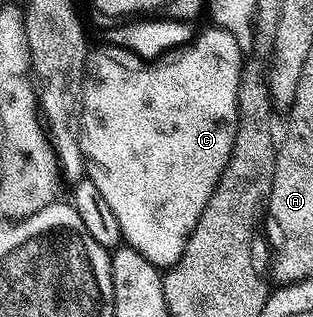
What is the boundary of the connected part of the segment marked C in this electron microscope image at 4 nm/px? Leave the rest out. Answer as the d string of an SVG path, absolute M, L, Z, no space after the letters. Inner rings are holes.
M212 25L209 31L204 31L200 36L193 38L190 45L185 46L175 57L167 61L156 61L151 65L136 65L140 67L127 67L116 59L111 59L104 51L89 50L84 61L84 84L82 85L82 109L80 110L80 148L84 154L84 169L86 177L98 185L102 198L108 202L114 217L118 220L121 240L127 246L133 247L138 254L146 257L156 267L167 269L173 267L182 257L182 249L186 249L186 241L198 225L198 217L202 217L202 209L206 209L206 201L210 201L210 193L218 185L222 173L226 169L226 161L230 157L230 149L234 145L234 133L238 129L238 81L240 71L246 62L242 48L230 33L222 28Z

